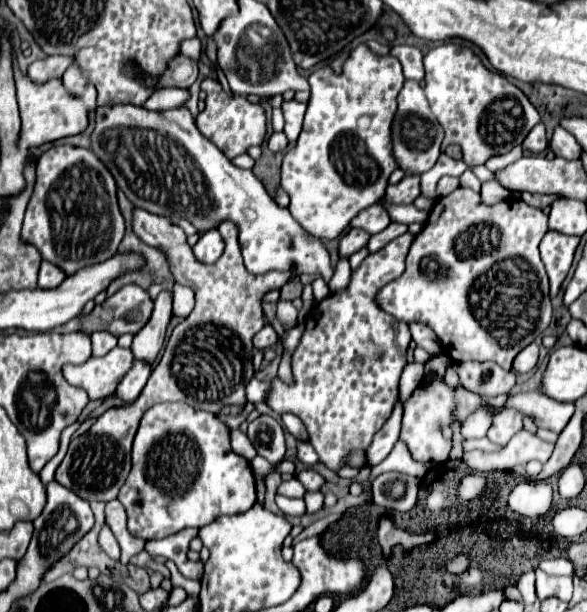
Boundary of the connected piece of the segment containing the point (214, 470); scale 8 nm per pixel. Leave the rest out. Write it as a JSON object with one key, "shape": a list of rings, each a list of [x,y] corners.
{"shape":[[[160,403],[142,419],[132,447],[132,469],[118,493],[128,513],[128,531],[140,539],[164,539],[186,527],[202,529],[220,515],[238,515],[256,503],[256,483],[250,463],[230,447],[230,429],[208,411],[194,411],[186,403]]]}

